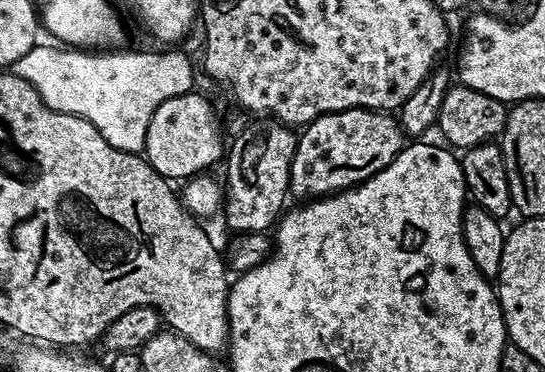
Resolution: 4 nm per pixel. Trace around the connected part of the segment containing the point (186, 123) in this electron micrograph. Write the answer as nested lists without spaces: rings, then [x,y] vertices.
[[[191,91],[184,95],[176,95],[160,107],[156,107],[156,115],[152,115],[152,123],[148,123],[148,135],[146,136],[146,147],[144,156],[149,165],[161,176],[167,179],[182,177],[189,179],[205,174],[209,165],[214,165],[223,160],[224,141],[218,134],[218,121],[214,118],[214,109],[210,106],[210,101],[206,97],[201,97],[198,91]]]

